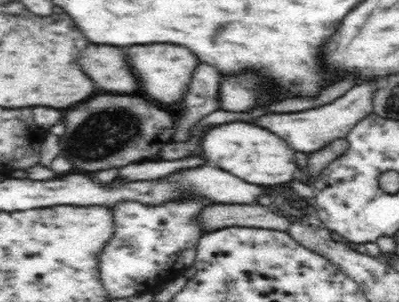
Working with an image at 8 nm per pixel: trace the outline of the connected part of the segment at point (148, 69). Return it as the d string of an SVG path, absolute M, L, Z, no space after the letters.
M131 46L131 48L127 48L127 58L129 58L135 74L141 78L147 94L163 104L181 100L183 92L187 90L187 86L191 82L191 74L193 74L195 66L199 64L195 54L191 54L191 50L187 50L183 46Z

